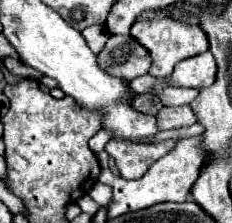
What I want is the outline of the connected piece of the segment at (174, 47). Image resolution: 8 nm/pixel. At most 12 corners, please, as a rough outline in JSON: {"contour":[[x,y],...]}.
{"contour":[[134,22],[130,36],[150,52],[148,74],[168,80],[176,62],[208,50],[198,24]]}

